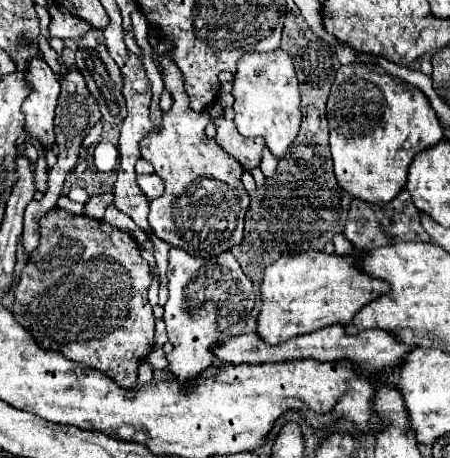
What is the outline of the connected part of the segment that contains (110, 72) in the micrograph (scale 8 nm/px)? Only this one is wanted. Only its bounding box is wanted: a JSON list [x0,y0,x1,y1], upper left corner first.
[75,30,125,124]

